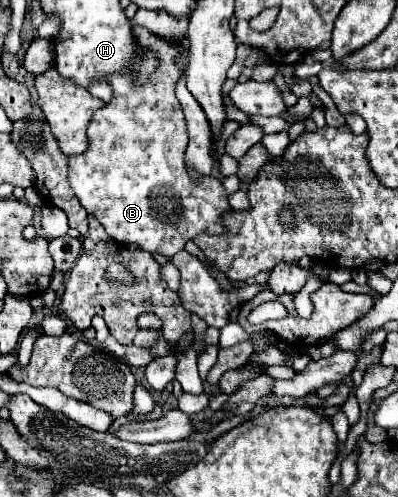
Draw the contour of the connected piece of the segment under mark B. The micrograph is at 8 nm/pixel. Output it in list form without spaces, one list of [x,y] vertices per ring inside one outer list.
[[[135,27],[135,37],[141,43],[147,43],[159,55],[159,67],[143,87],[135,89],[131,85],[129,75],[115,73],[109,77],[109,85],[113,87],[113,99],[101,107],[87,127],[89,147],[81,155],[69,157],[69,183],[81,205],[99,219],[105,227],[107,235],[117,243],[137,243],[143,251],[161,253],[165,257],[173,257],[183,251],[189,239],[195,239],[199,233],[221,233],[219,217],[227,213],[231,207],[227,203],[227,193],[219,179],[207,177],[201,185],[193,185],[185,171],[185,147],[187,147],[187,129],[181,105],[175,97],[175,83],[179,75],[187,67],[187,43],[181,45],[181,57],[177,59],[177,45],[171,45],[155,35],[151,35],[143,27]]]

